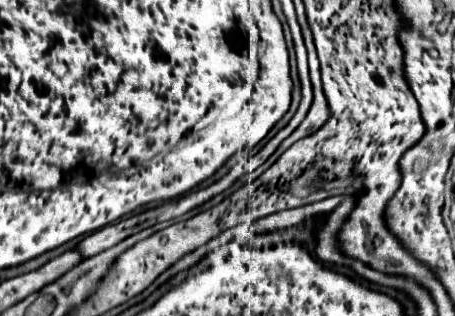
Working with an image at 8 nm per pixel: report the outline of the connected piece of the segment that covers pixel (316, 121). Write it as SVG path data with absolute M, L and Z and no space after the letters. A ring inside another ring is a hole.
M314 50L308 52L308 62L310 62L310 78L312 78L312 86L314 86L314 102L304 118L304 122L282 142L282 146L278 148L278 152L274 154L272 160L276 160L276 156L284 150L284 144L292 144L298 138L308 136L308 132L316 132L316 128L320 128L320 124L324 124L324 120L328 118L328 104L324 100L324 92L322 92L322 82L320 82L320 66L318 66L318 56Z

